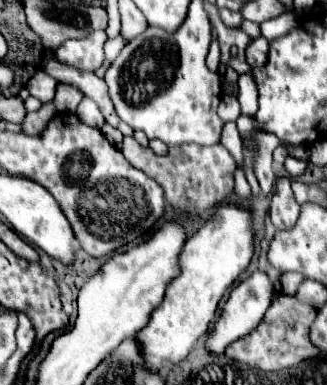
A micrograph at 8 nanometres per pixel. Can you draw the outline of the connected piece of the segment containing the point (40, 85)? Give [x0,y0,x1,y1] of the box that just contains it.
[26,72,56,102]

